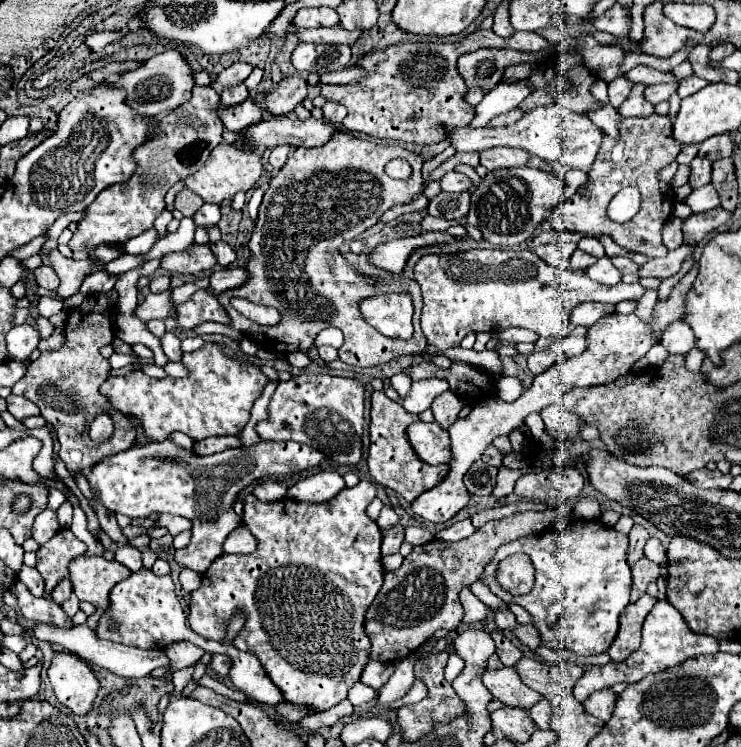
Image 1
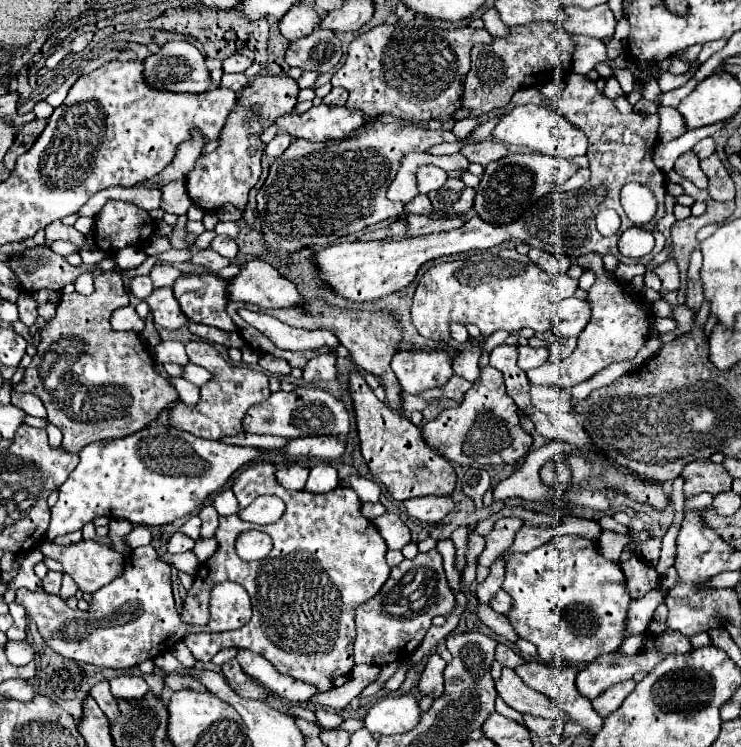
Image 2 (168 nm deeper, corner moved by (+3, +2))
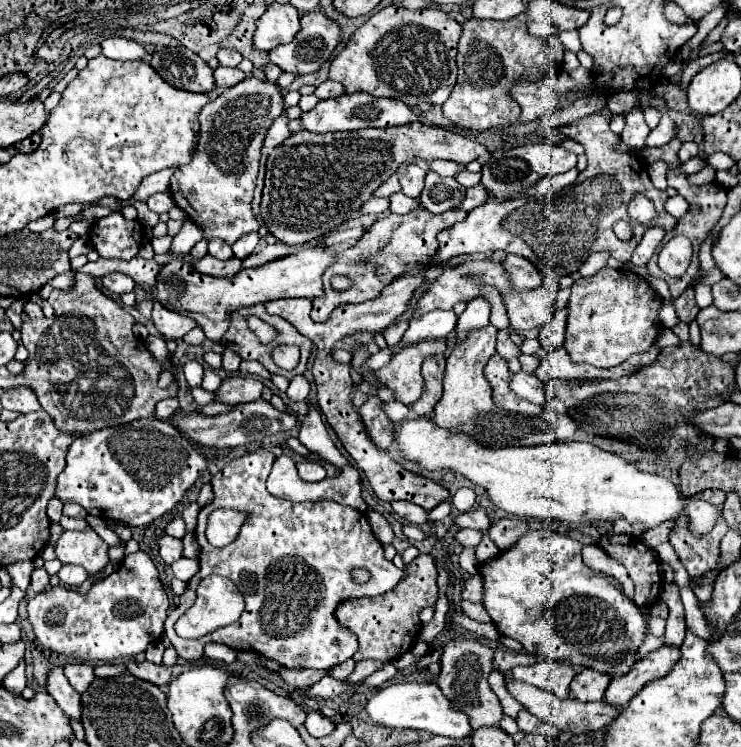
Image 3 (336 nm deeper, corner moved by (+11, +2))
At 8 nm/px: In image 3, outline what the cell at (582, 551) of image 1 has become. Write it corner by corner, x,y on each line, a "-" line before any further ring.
528,531
514,547
500,553
494,561
482,563
480,575
484,581
484,607
496,629
502,635
520,641
528,653
592,667
610,673
612,677
628,673
634,665
634,653
646,635
646,619
640,615
638,607
624,597
622,585
616,583
616,579
584,565
576,539
556,531

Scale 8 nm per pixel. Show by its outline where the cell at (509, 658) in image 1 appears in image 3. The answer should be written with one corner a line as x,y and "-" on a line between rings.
496,651
494,653
494,669
498,671
510,671
516,665
532,665
536,663
534,655
528,653
514,653
514,651

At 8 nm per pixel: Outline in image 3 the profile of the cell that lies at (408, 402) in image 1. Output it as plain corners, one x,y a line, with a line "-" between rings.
442,339
420,341
416,345
402,347
384,369
378,369
378,377
386,387
396,391
398,401
410,405
422,393
424,379
420,375
420,369
424,359
444,353
446,353
446,343

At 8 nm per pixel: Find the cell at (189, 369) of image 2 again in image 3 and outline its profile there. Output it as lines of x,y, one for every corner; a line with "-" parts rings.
206,369
204,371
204,379
202,379
202,389
206,391
216,391
216,387
220,387
220,377
212,371
212,369

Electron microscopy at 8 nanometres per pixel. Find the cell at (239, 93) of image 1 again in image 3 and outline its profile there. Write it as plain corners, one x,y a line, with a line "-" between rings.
218,67
214,71
214,79
216,79
216,85
222,87
222,89
228,89
236,83
240,83
246,75
240,71
240,69
230,69
230,67

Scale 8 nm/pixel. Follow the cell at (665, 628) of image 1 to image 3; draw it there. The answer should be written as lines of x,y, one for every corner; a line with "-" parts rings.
584,667
572,679
570,691
572,691
572,697
578,701
602,701
610,681
612,681
612,675
604,675
600,671
592,671

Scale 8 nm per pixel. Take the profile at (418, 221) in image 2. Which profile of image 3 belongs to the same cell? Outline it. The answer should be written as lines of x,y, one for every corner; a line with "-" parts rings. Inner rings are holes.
452,209
448,213
440,213
440,215
432,215
430,211
412,211
406,215
394,215
390,213
388,217
378,219
368,233
356,243
356,247
338,253
338,259
332,267
328,267
324,271
324,297
322,299
314,299
312,301
312,313
310,317
316,323
324,323
332,309
340,303
362,303
366,299
376,297
388,283
392,283
396,277
406,275
414,269
424,269
424,265
430,261
430,257
436,253
438,241
436,235
446,229
452,227
454,223
458,223
460,219
464,219
466,213
460,209
-
360,259
366,259
364,265
360,265
-
334,275
342,275
348,277
352,281
352,285
346,291
336,291
332,289
332,277

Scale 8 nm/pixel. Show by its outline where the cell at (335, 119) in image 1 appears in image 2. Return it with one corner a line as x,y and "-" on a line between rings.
334,87
326,97
324,97
324,103
326,105
344,105
348,99
348,91
342,89
342,87

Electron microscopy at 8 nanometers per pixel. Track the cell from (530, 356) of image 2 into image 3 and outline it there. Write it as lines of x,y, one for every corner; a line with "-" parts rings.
502,329
502,331
498,331
498,341
496,341
496,351
502,355
502,359
506,359
506,361
510,361
510,359
516,359
516,357
520,357
522,355
522,351
520,351
520,347
508,337
508,331
506,329

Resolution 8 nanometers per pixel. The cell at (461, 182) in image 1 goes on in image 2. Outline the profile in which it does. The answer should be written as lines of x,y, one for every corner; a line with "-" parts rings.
422,165
416,171
416,183
418,183
418,193
430,193
434,189
440,189
446,183
448,175
434,165

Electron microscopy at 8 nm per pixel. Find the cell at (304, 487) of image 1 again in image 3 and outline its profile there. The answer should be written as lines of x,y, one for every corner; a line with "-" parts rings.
304,461
304,463
298,463
298,475
304,481
322,481
326,477
326,469
320,463

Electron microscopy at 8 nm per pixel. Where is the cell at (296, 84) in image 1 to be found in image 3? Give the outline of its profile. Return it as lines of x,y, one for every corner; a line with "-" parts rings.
246,77
220,93
200,111
200,139
196,155
170,179
170,195
180,209
204,231
204,239
220,237
228,245
244,233
258,231
250,203
256,187
264,135
284,111
284,95
276,83

